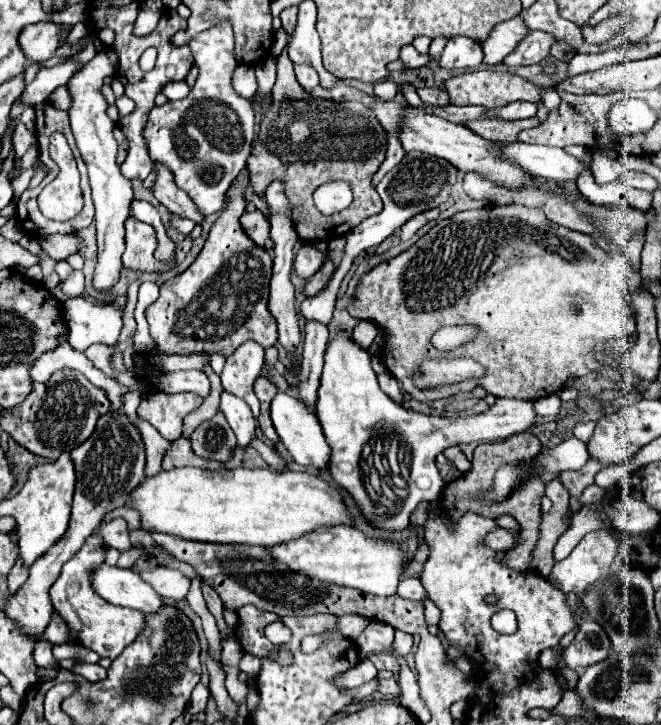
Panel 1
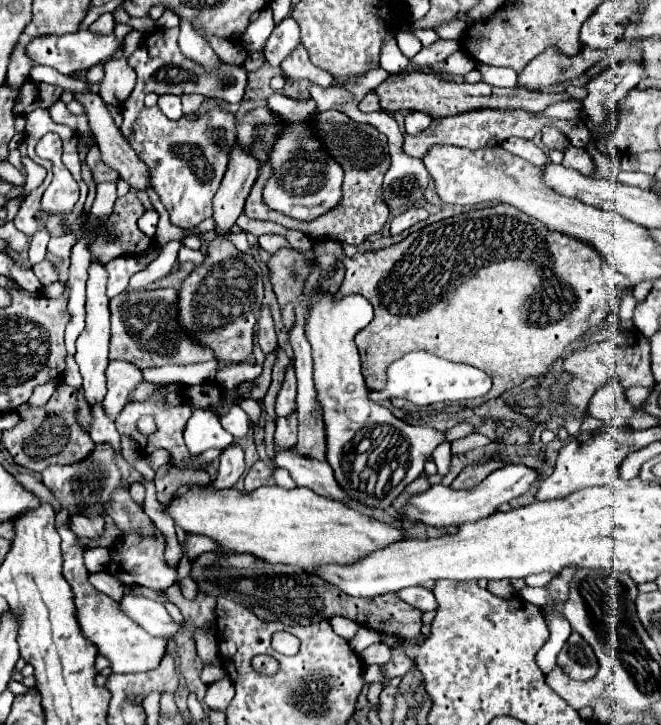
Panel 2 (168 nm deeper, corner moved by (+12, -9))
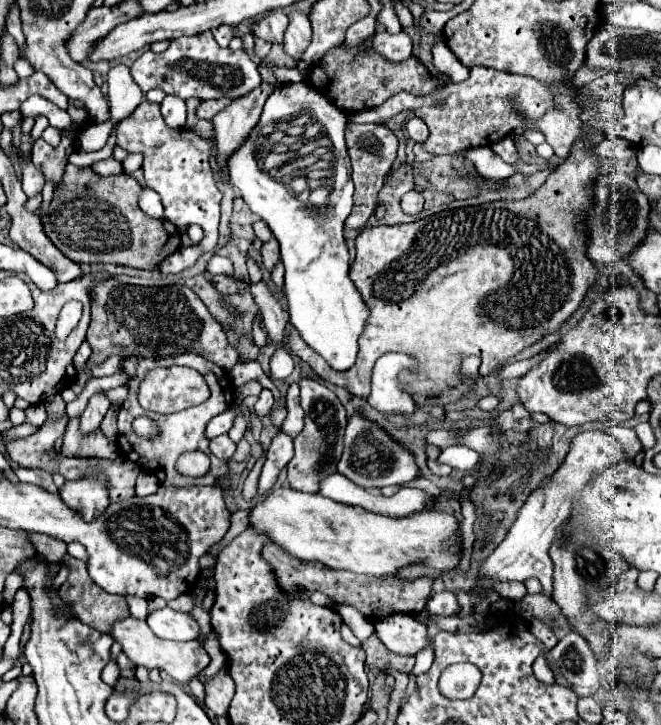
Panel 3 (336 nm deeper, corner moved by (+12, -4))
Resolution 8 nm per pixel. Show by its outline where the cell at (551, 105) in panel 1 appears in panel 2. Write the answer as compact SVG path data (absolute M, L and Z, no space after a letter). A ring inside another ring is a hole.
M554 126L550 128L542 128L542 142L550 148L550 150L560 150L564 152L568 146L570 146L570 140L566 138L566 134Z

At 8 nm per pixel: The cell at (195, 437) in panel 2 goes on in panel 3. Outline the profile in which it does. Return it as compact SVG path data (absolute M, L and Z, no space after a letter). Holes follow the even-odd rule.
M234 407L226 409L224 413L216 415L216 417L208 423L206 435L208 435L210 439L214 439L214 437L218 437L218 435L222 435L222 433L228 433L230 427L232 427L232 423L234 423L234 419L236 419L236 409L234 409Z

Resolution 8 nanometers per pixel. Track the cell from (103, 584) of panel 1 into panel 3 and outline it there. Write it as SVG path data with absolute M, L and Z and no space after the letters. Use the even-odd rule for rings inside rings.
M170 607L150 613L146 617L146 621L160 639L192 641L192 639L198 639L198 635L200 635L200 627L192 615L174 611Z

